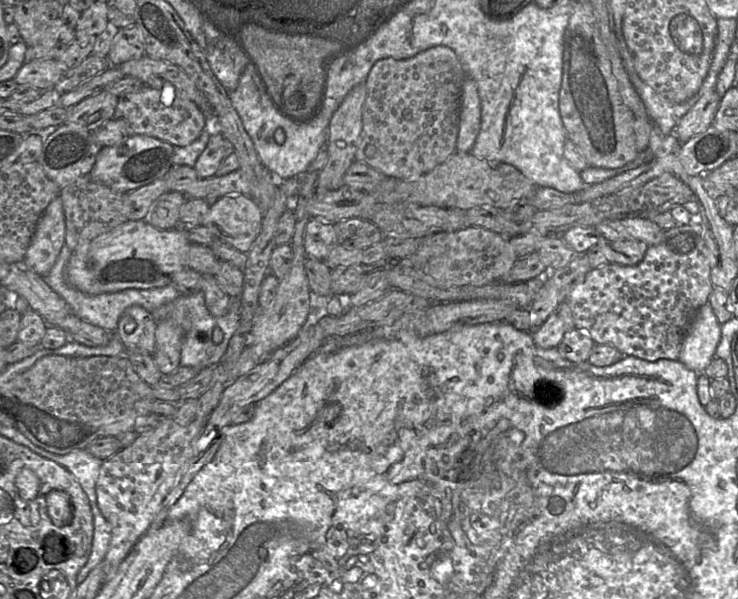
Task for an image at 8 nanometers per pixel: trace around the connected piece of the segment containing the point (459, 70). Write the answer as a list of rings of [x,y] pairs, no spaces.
[[[435,46],[422,51],[412,58],[396,60],[384,58],[377,61],[371,68],[366,80],[366,98],[363,107],[362,131],[360,142],[356,151],[355,160],[360,161],[371,168],[378,170],[388,177],[398,178],[405,181],[412,181],[430,172],[439,164],[445,162],[451,154],[456,151],[458,134],[459,107],[462,83],[466,74],[456,53],[447,46]]]

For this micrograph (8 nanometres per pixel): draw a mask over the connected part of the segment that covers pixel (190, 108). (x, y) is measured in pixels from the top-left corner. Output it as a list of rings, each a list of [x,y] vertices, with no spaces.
[[[170,83],[161,89],[144,86],[137,92],[120,96],[114,118],[125,120],[130,126],[131,135],[154,137],[174,147],[184,147],[194,142],[206,125],[203,112]]]

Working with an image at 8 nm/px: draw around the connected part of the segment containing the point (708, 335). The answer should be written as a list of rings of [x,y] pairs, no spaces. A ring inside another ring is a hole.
[[[707,302],[700,307],[690,323],[678,360],[689,369],[702,373],[715,357],[720,338],[721,324]]]

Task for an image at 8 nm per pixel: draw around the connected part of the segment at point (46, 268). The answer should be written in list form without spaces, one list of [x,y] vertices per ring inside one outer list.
[[[57,196],[42,213],[24,257],[26,265],[43,278],[54,266],[65,243],[65,231],[63,204]]]

